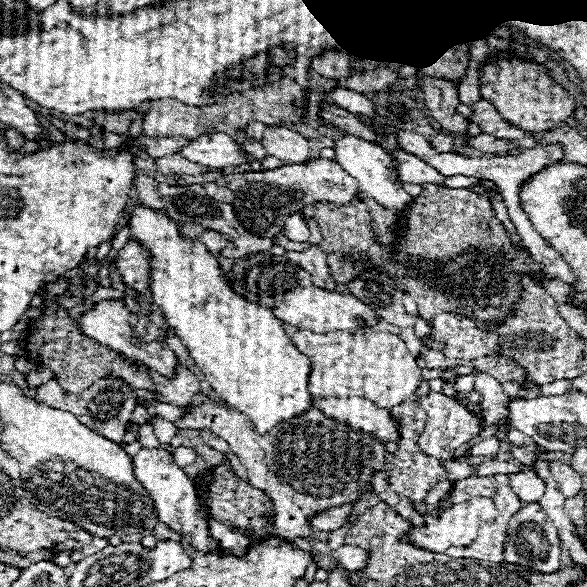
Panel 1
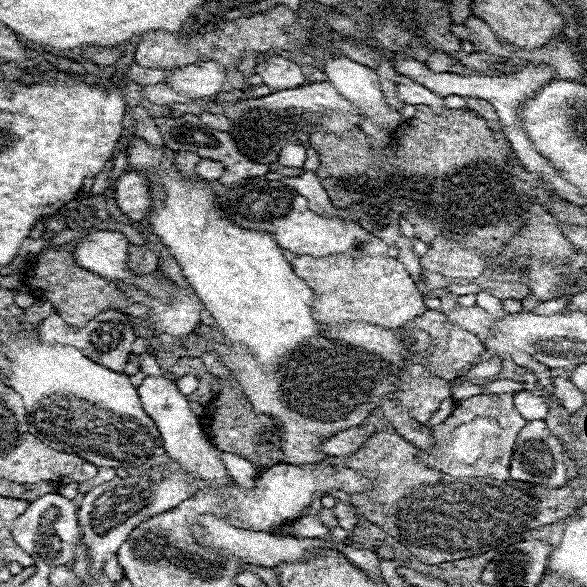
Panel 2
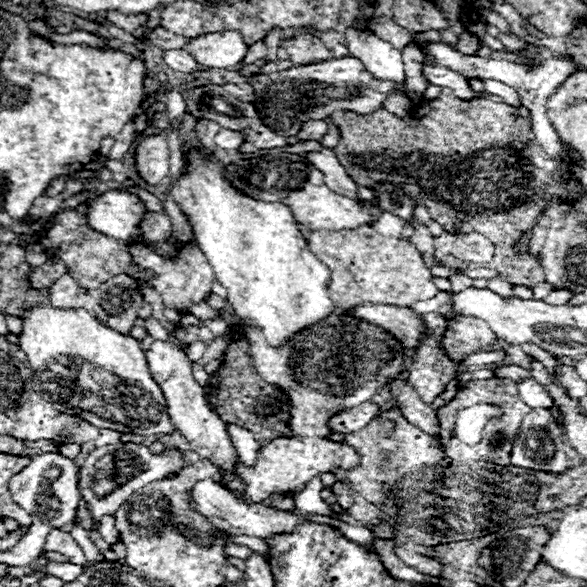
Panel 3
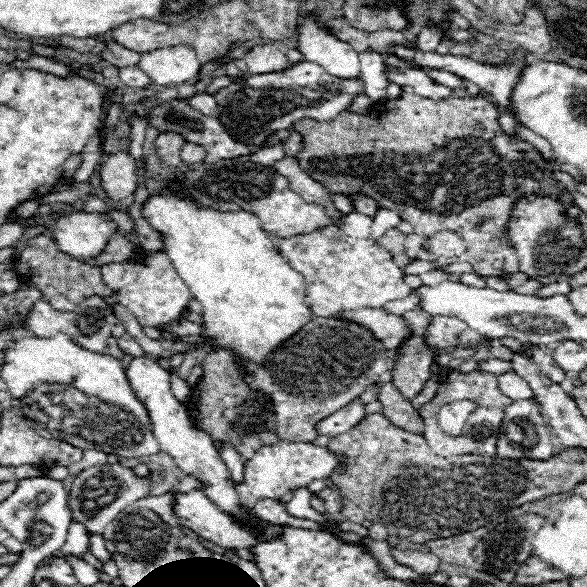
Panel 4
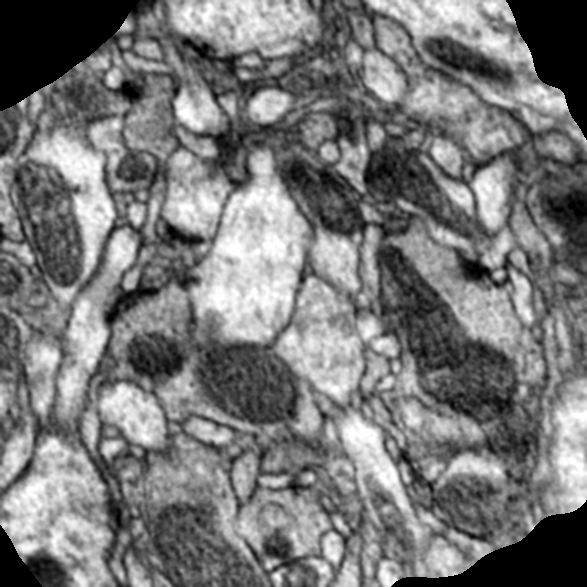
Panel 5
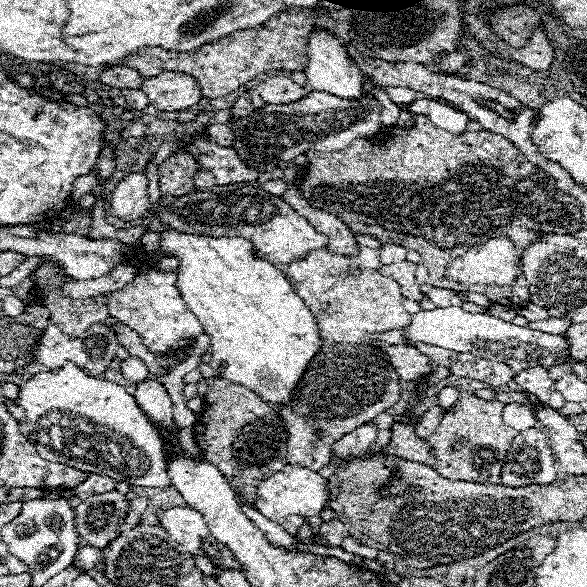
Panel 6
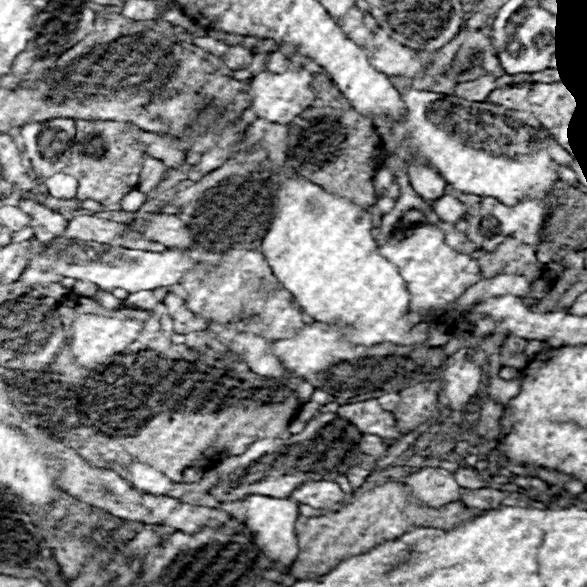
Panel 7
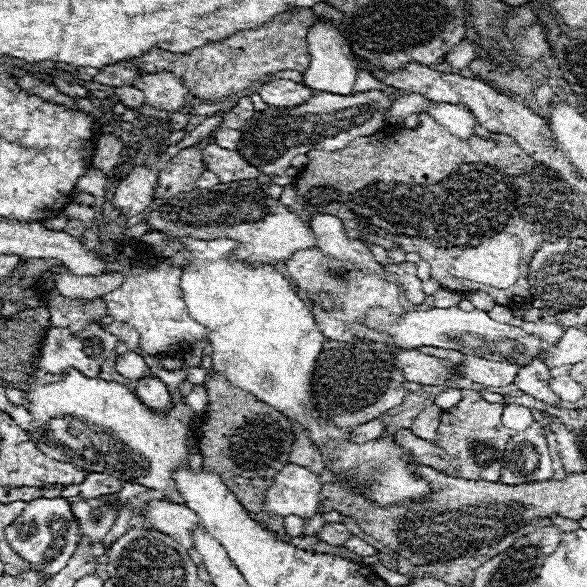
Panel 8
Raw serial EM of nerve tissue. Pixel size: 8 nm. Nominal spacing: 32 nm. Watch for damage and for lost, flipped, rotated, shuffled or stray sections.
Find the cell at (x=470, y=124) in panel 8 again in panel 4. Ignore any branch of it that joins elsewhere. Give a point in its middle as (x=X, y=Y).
(x=417, y=79)

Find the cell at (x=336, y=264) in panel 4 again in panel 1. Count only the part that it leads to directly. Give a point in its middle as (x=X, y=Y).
(x=376, y=366)

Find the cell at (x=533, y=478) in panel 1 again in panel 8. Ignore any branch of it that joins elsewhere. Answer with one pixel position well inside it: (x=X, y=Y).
(x=517, y=418)

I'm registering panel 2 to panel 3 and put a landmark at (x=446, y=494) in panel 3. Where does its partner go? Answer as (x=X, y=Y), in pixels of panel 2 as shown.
(x=447, y=511)

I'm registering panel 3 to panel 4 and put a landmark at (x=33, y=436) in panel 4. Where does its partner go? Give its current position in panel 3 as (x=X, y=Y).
(x=49, y=410)

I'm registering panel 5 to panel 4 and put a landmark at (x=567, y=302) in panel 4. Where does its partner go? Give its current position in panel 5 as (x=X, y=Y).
(x=432, y=540)

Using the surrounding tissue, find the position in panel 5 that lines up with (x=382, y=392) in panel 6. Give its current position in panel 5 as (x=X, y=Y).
(x=269, y=424)

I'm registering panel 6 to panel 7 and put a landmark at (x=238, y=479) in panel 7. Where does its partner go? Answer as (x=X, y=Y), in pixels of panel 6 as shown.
(x=362, y=112)

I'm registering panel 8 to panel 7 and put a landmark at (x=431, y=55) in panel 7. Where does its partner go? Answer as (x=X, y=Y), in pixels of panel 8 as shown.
(x=140, y=522)

